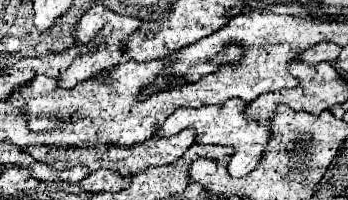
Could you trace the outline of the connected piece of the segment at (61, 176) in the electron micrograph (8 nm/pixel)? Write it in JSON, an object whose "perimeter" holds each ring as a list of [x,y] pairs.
{"perimeter":[[[77,165],[70,170],[64,170],[64,172],[58,172],[58,180],[66,180],[66,182],[78,182],[82,178],[86,178],[90,174],[88,168]]]}

